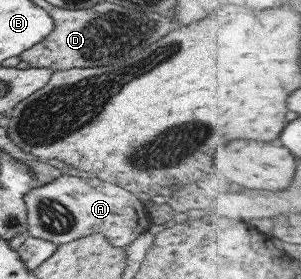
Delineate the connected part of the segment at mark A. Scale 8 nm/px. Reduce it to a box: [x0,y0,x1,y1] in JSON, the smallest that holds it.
[22,174,151,247]

